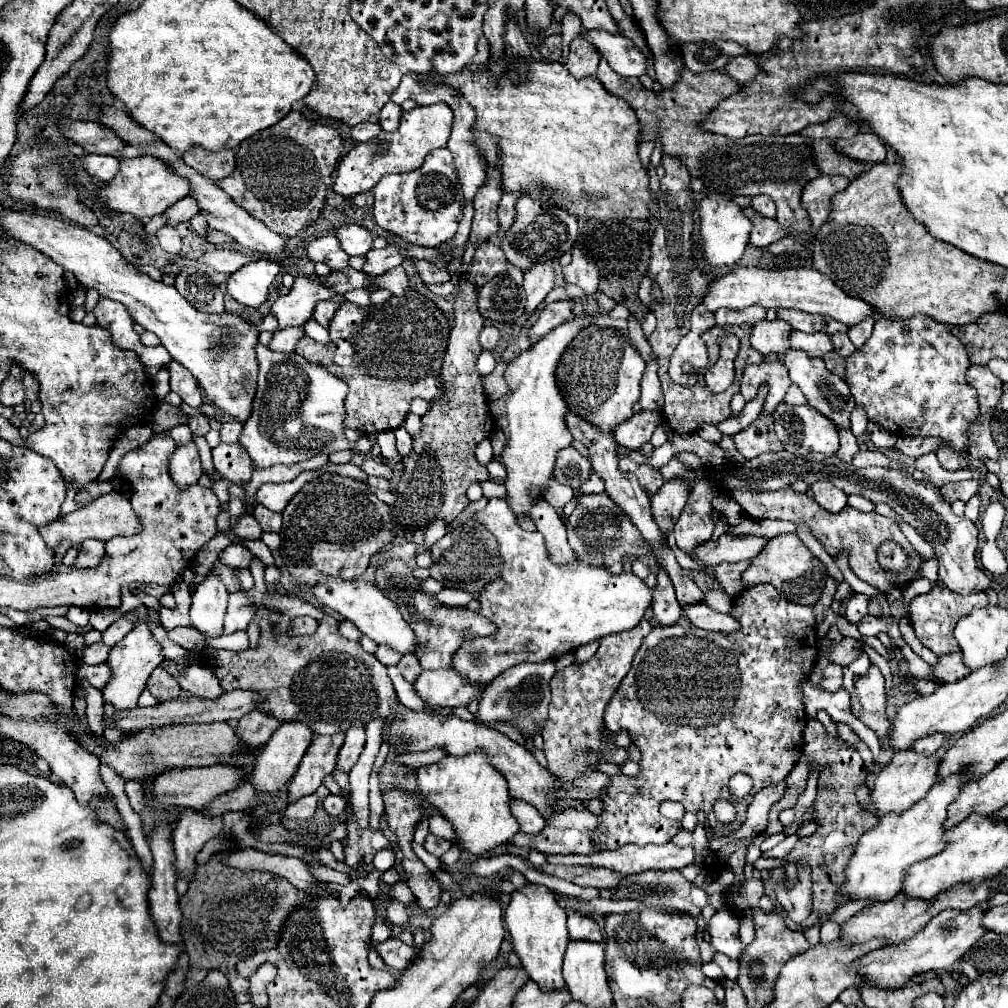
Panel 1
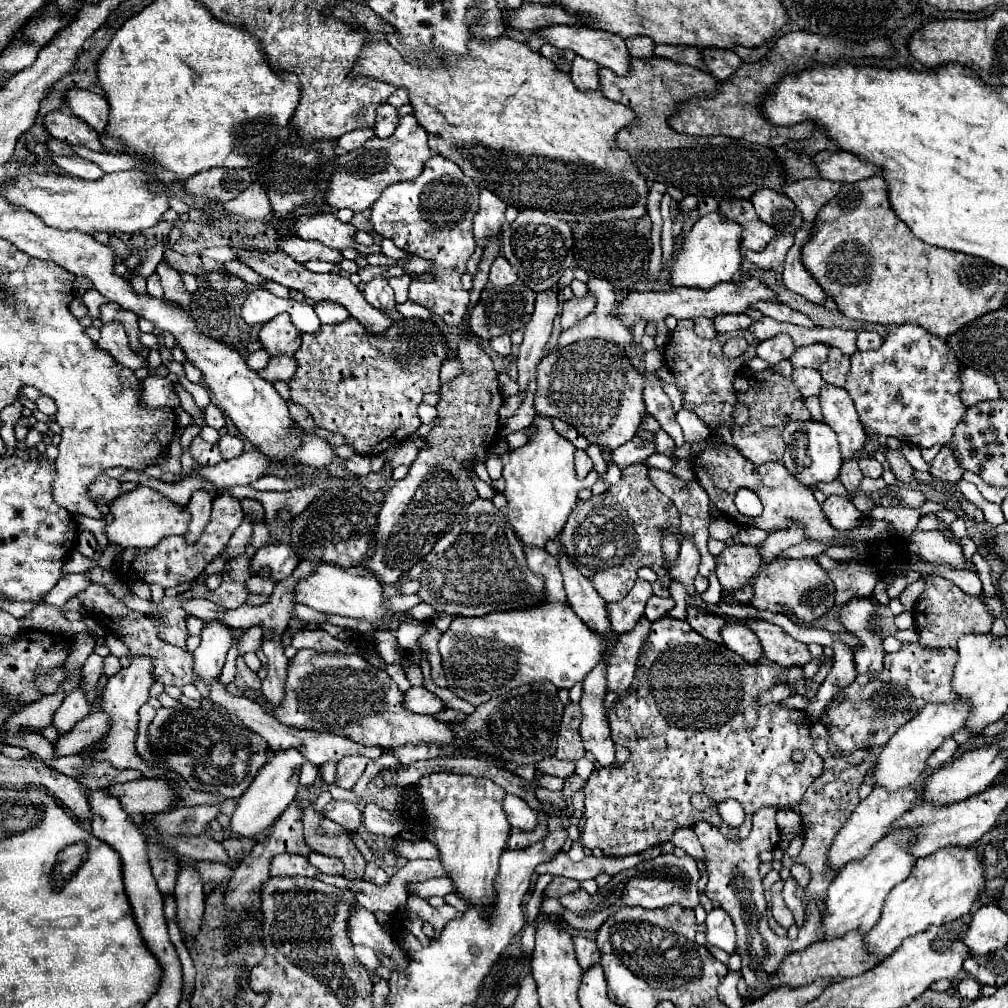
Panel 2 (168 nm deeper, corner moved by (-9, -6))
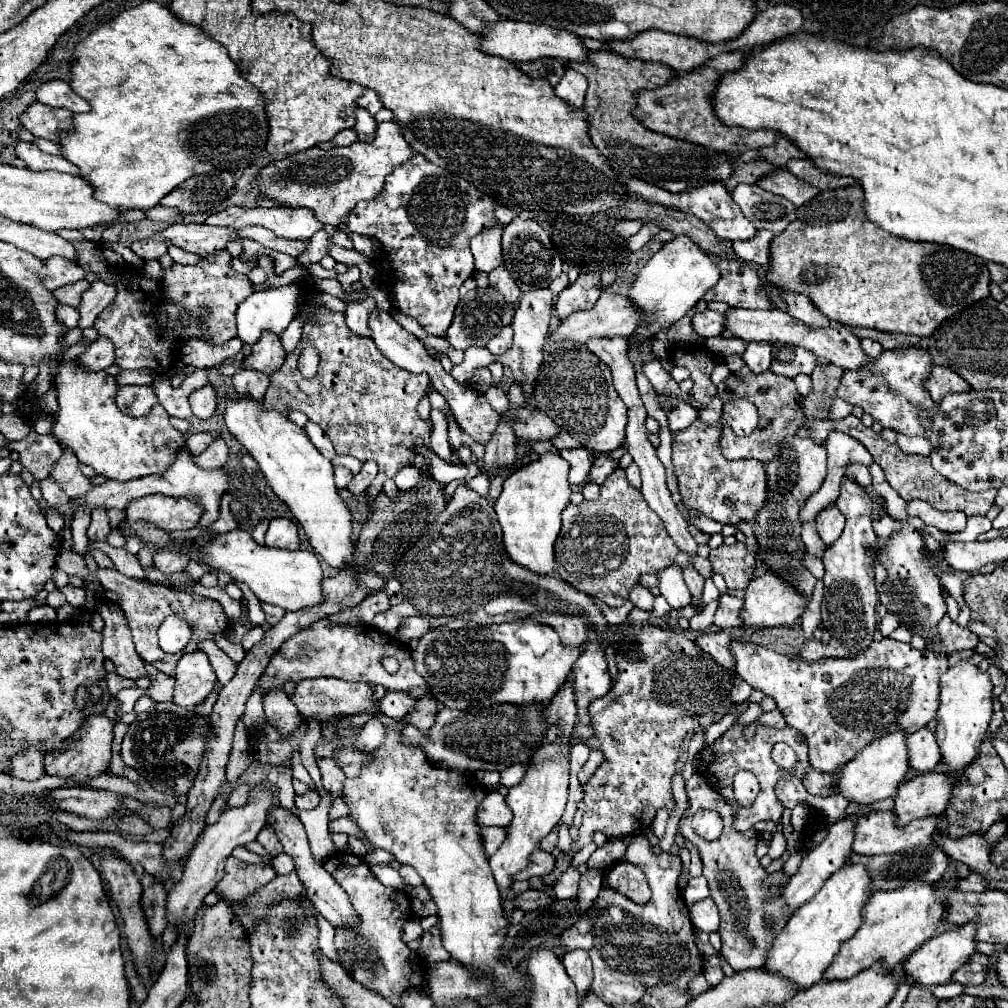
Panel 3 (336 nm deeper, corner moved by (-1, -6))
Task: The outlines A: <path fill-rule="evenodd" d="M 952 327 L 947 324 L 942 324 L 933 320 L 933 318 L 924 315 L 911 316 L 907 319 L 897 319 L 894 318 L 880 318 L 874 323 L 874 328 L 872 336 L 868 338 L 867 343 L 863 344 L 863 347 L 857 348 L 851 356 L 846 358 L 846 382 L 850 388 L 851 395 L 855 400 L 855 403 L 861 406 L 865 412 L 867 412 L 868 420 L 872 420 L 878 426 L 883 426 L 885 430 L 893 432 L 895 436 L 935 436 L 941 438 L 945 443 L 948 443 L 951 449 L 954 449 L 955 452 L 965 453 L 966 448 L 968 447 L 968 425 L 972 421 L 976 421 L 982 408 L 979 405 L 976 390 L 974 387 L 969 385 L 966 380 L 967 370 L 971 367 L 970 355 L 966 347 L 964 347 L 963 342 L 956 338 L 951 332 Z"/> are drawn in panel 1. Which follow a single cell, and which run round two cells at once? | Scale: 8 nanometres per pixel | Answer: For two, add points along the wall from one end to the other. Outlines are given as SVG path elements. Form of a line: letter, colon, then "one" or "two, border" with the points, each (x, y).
A: one

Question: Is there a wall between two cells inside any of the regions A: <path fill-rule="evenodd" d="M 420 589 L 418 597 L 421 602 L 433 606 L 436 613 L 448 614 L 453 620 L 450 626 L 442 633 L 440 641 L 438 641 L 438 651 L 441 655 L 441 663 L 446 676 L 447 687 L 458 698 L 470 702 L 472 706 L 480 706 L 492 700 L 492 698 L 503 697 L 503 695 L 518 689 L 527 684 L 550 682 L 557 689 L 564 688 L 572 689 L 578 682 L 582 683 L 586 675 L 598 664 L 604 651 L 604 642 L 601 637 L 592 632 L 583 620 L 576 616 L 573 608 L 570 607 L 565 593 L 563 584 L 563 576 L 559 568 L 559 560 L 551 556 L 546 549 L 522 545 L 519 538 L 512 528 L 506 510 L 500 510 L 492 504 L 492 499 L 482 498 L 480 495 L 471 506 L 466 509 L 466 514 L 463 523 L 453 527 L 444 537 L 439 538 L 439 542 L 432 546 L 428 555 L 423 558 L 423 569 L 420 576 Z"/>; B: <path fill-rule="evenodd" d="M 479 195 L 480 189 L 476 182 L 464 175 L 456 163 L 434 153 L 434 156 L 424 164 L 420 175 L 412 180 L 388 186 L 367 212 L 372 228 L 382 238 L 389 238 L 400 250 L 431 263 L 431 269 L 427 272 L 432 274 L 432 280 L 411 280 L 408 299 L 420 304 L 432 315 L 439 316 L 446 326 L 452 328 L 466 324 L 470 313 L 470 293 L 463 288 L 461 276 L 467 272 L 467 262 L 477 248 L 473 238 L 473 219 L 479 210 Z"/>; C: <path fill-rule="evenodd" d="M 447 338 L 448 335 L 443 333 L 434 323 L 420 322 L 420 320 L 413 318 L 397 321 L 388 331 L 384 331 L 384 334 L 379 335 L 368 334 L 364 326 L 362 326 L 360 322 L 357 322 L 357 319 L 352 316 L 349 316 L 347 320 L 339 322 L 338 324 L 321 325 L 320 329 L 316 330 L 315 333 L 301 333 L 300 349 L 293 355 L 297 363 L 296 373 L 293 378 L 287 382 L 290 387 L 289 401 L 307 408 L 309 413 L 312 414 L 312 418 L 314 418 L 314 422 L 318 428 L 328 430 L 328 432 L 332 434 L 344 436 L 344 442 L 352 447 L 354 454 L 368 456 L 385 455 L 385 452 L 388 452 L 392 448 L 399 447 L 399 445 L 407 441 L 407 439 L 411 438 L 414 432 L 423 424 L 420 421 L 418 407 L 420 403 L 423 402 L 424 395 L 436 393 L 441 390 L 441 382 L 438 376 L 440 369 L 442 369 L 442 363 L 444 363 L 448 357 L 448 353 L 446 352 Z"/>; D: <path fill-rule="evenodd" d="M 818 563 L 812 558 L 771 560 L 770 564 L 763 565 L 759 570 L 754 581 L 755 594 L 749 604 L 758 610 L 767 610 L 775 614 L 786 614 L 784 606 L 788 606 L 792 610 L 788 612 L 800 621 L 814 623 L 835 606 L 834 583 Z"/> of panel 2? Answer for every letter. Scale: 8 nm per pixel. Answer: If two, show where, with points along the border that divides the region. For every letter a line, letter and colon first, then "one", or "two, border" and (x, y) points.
A: two, border (523, 545), (527, 565), (544, 579), (544, 600), (520, 609), (453, 617)
B: one
C: one
D: one

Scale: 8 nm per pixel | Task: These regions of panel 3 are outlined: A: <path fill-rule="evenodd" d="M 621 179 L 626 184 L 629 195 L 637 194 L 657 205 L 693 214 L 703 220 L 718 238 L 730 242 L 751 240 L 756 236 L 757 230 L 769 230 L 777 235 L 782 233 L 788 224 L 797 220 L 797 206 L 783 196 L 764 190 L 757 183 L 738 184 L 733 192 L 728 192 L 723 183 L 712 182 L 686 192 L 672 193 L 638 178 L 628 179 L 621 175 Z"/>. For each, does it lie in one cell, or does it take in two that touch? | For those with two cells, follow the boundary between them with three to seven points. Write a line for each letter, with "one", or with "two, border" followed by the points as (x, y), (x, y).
A: two, border (731, 192), (733, 201), (743, 215), (757, 229)

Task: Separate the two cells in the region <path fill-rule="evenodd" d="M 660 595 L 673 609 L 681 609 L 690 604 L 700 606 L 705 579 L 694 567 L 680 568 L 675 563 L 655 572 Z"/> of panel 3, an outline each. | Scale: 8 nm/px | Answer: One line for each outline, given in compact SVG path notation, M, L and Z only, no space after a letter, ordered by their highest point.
M671 563L668 567L656 571L655 576L660 595L673 609L681 609L692 604L689 588L684 583L683 568Z
M685 567L683 569L684 583L689 588L692 596L692 603L695 606L700 606L702 589L704 589L705 579L699 574L694 567Z

